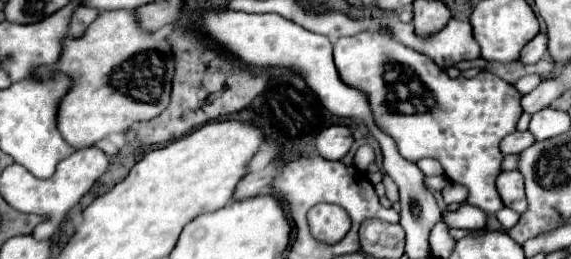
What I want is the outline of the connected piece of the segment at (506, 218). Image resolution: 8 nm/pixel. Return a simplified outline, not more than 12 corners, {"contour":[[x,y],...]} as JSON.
{"contour":[[511,209],[497,213],[503,229],[511,229],[519,221],[519,213]]}

